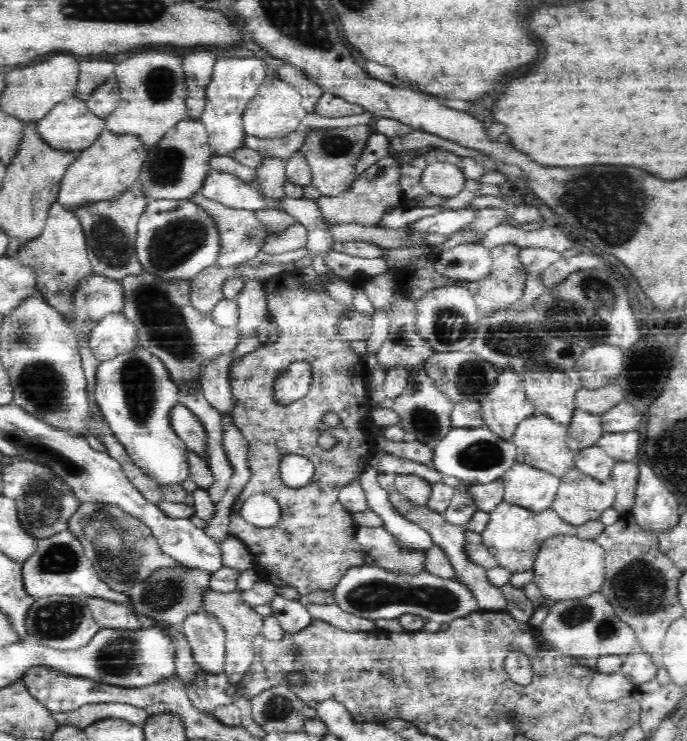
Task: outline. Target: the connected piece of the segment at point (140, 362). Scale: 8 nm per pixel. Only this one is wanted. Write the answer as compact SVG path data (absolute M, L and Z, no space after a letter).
M141 346L136 350L123 352L112 360L101 361L96 374L96 401L101 406L105 420L127 450L130 460L158 487L180 484L190 475L190 450L182 437L174 431L171 418L171 413L181 407L180 392L181 388L170 376L164 362Z

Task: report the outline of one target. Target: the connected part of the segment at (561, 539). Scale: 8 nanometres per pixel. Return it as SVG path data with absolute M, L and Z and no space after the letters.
M576 535L554 536L546 539L536 551L531 571L533 572L533 583L538 587L538 590L554 603L584 599L586 596L600 592L601 586L604 584L605 551L595 541L580 539Z

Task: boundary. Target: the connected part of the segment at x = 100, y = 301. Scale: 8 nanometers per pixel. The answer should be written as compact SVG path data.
M93 275L78 288L78 316L92 315L98 322L103 316L123 313L126 308L126 291L122 281Z

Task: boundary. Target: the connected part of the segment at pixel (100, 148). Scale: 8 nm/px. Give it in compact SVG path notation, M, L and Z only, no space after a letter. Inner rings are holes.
M107 131L102 133L89 150L80 152L74 163L70 164L60 186L57 204L67 212L78 213L118 199L137 182L147 154L148 151L134 136L115 135Z

